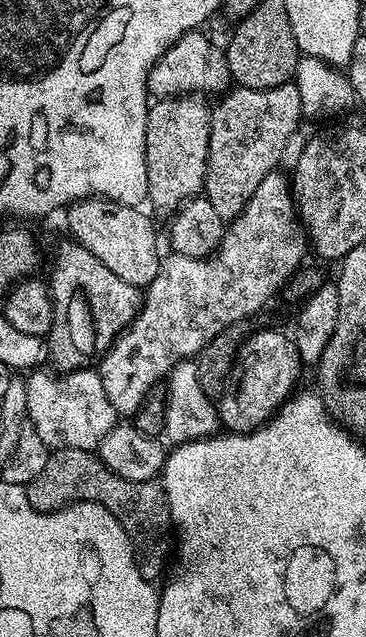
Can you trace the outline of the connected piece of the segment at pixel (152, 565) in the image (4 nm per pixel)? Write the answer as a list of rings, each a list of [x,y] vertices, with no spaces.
[[[56,449],[37,479],[30,481],[25,488],[31,506],[42,513],[64,509],[77,501],[96,501],[99,505],[104,505],[127,530],[127,536],[135,547],[135,559],[143,578],[154,582],[155,576],[164,572],[173,549],[173,526],[162,480],[121,479],[121,475],[109,471],[109,467],[105,467],[105,463],[94,452],[85,449]]]

